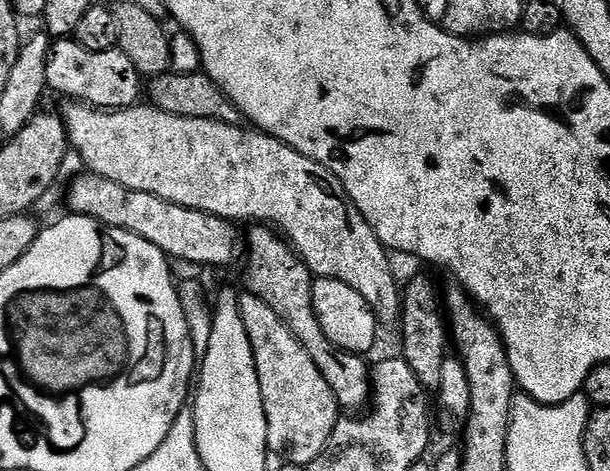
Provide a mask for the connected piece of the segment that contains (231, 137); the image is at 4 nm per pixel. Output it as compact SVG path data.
M78 101L66 105L61 118L67 127L67 138L74 154L76 151L83 158L87 166L84 168L90 174L108 178L127 190L149 193L173 205L201 210L239 225L266 225L289 240L312 276L336 279L361 293L380 328L394 328L398 324L403 297L400 284L395 284L391 276L391 263L387 260L389 252L363 220L362 213L352 205L339 182L317 161L297 153L271 135L243 125L234 127L221 121L177 117L150 105L124 107L117 111L89 107Z

